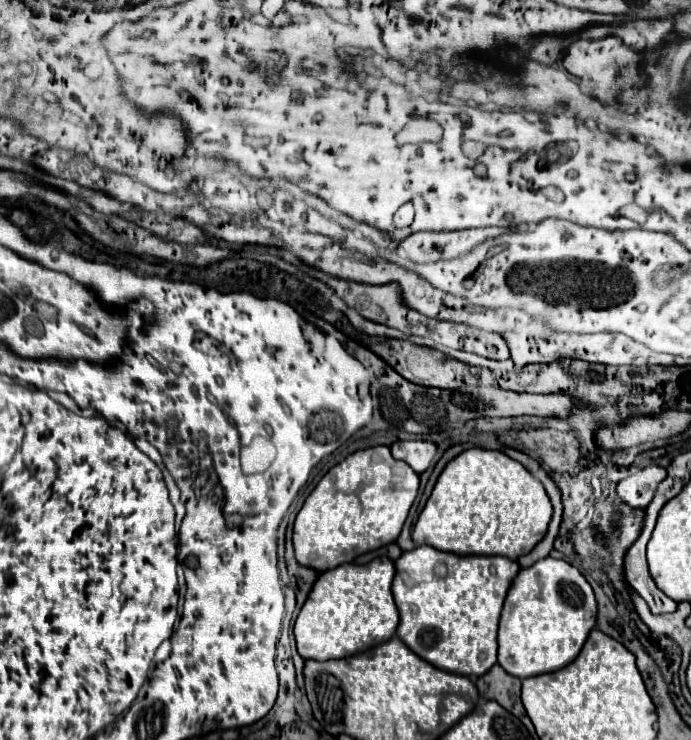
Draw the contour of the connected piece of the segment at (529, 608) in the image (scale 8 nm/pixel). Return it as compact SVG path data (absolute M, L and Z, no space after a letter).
M545 557L521 569L507 593L499 621L499 665L519 677L551 673L569 665L595 627L597 601L587 579L571 563Z

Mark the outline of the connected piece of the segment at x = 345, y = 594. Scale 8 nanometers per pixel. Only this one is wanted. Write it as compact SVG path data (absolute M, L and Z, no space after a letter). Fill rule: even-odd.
M377 557L367 565L345 563L319 575L297 621L295 639L303 659L343 659L367 651L395 635L399 613L391 595L395 565L389 557Z

